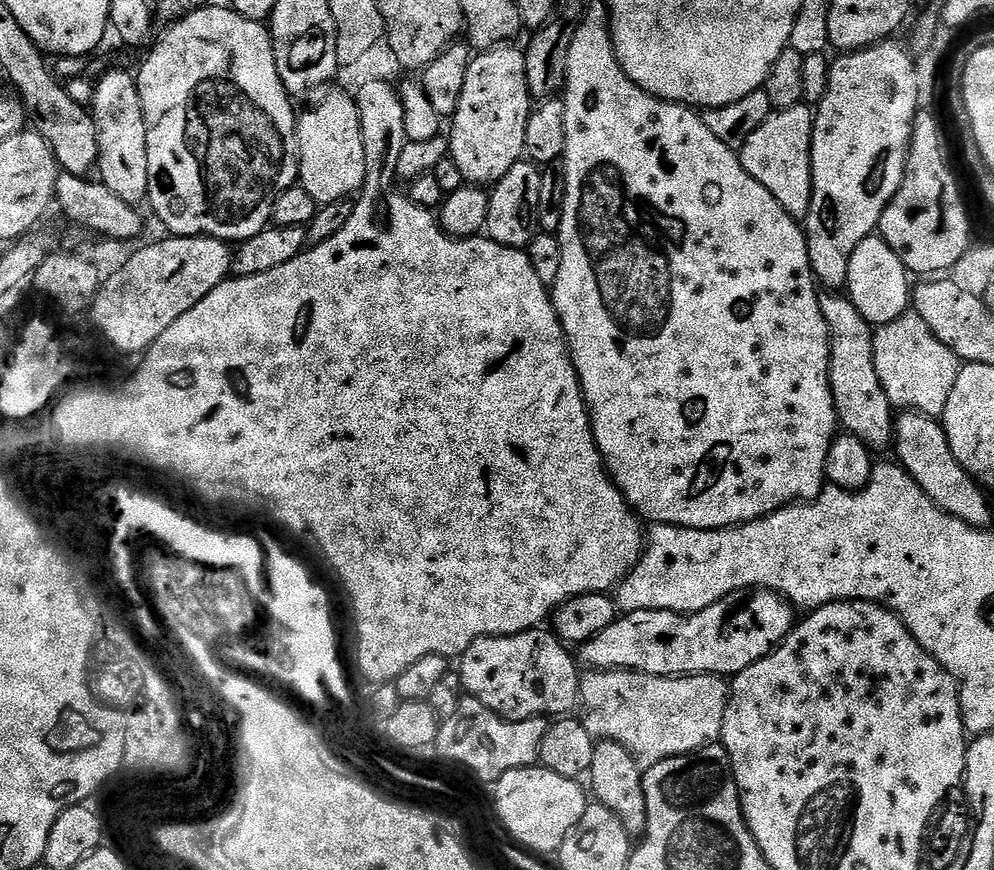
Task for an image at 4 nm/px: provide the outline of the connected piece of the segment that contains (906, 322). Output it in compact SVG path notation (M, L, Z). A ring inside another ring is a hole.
M909 310L896 321L877 327L872 341L874 370L878 370L878 382L882 382L882 390L886 390L886 398L890 398L893 409L943 417L950 390L954 390L954 382L958 382L962 361L934 338L920 315Z

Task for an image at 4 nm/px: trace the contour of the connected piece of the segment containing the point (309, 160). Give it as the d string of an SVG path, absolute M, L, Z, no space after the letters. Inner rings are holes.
M332 92L317 108L309 112L301 111L296 122L296 151L300 161L299 183L323 206L355 197L363 189L366 178L366 150L360 133L360 114L356 111L356 101L344 92Z

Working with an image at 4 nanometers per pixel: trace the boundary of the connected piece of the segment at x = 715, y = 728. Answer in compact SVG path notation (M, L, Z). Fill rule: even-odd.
M588 670L583 673L580 682L578 719L586 726L586 730L590 730L593 740L597 742L602 740L613 740L622 746L626 746L626 750L630 750L632 757L640 763L641 769L647 770L653 768L655 764L662 762L666 758L688 756L691 752L699 752L700 749L708 747L709 744L717 743L722 734L729 691L729 685L718 676L651 676L645 672L630 672L627 670Z

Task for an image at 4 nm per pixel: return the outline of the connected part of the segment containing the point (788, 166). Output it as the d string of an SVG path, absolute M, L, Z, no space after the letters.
M805 103L774 110L738 149L746 174L750 174L754 182L762 182L762 186L774 194L774 202L778 202L778 206L782 206L782 210L797 222L807 221L812 201L813 123L813 109Z

